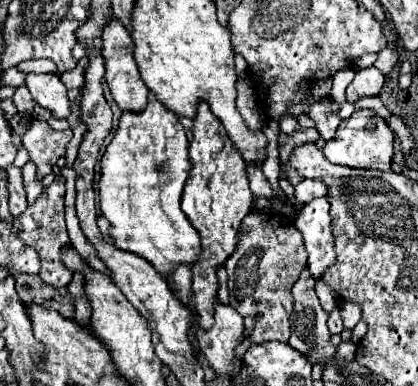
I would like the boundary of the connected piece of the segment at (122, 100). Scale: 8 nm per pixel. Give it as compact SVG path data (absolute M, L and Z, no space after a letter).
M113 17L105 29L103 29L103 57L105 57L105 67L107 67L107 73L105 73L105 81L111 89L111 95L113 99L117 101L117 105L123 109L123 111L141 111L145 109L147 105L147 85L143 85L143 79L139 77L139 69L133 61L133 41L127 33L127 29L123 25L119 25L119 21Z

